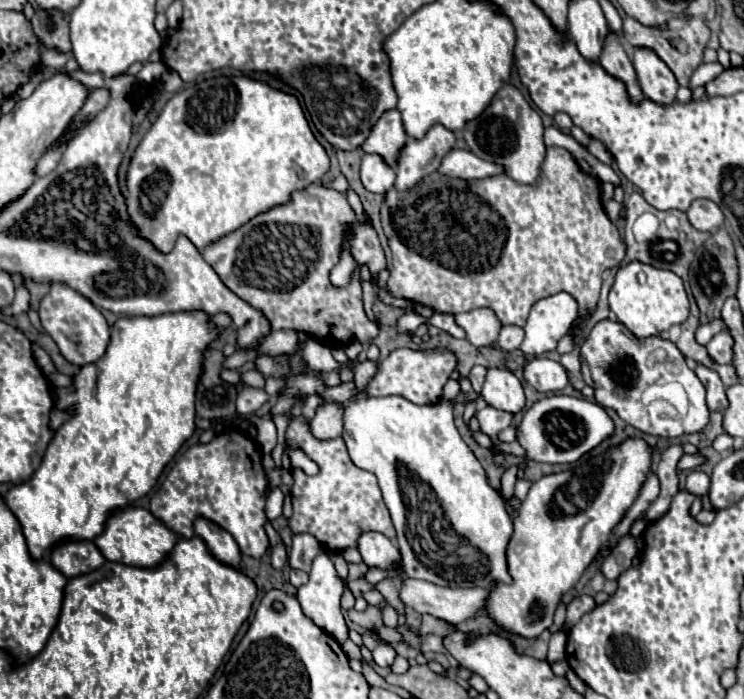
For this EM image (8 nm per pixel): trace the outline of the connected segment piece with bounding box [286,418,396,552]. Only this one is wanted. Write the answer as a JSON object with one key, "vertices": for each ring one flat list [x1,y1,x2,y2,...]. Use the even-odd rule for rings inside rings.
{"vertices":[[296,418,288,426,286,440,292,446,302,448,320,466,320,472,316,476,306,476,300,470,292,472,294,476,292,510,294,512,292,512,292,518,288,520,292,534,308,532,316,536,326,550,332,550,332,552,340,552,348,546,354,548,360,532,368,532,368,530,382,532,390,540,396,538,390,512,382,500,382,492,378,488,376,476,352,464,342,438,326,440,326,442,314,440,314,436,310,436,308,422,304,418]]}

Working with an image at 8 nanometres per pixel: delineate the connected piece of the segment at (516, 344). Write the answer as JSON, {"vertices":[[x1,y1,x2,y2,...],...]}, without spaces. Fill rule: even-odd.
{"vertices":[[502,326,500,336,498,336,498,346,504,352,512,352,520,348,522,340,524,340,524,332,518,326]]}

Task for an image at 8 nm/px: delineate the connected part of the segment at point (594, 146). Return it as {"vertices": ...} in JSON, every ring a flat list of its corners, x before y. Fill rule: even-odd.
{"vertices":[[592,140,590,142,590,146,588,146,588,152,592,154,592,156,596,156,600,162,604,162,604,164,612,164,612,154,610,154,610,150,604,146,604,142,600,142,600,140]]}

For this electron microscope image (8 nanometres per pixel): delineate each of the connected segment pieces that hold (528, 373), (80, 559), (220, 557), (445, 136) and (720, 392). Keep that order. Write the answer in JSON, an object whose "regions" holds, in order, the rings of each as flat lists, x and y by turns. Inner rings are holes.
{"regions":[[[550,358,530,360,524,368,524,378,538,392,560,392,570,382,564,366]],[[64,542,50,552,50,564,66,578,90,574,104,562,106,560,94,542]],[[196,520,194,530,206,542,208,552,218,562,222,562,222,564,226,564,230,568,236,568,236,570,242,568,240,548,238,548,238,544,234,542,234,538,226,530,218,528,216,524,210,524,210,520]],[[436,124,422,140,408,140,402,148,402,158,396,168,394,188,406,192,414,188,424,176,438,172,442,158,454,146,454,132]],[[700,364,696,366,694,372,706,388,708,408,714,410,714,412,724,412,728,408,728,398,726,398,726,390,724,390,720,376,712,368,706,368,706,366,700,366]]]}

